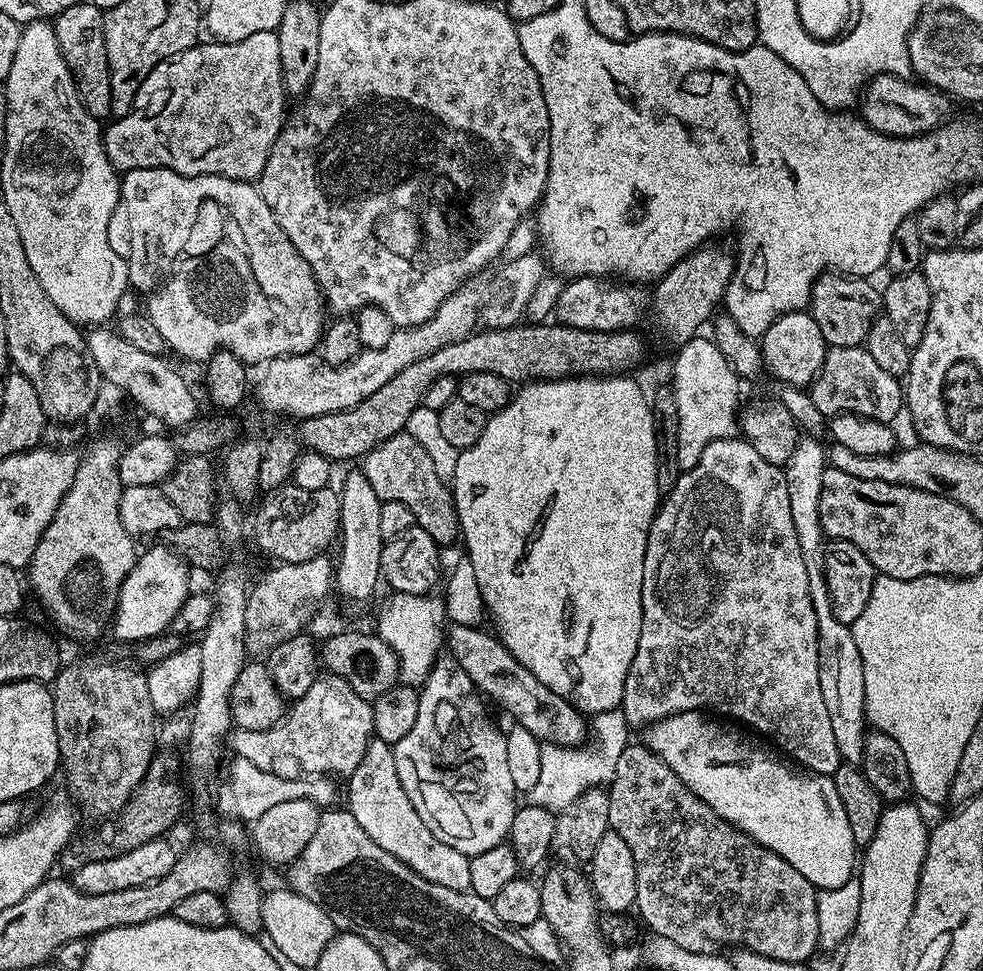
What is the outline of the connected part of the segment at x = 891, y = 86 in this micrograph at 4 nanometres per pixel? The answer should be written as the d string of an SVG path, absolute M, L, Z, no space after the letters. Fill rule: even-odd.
M902 76L872 77L863 89L862 99L859 101L859 104L861 103L858 109L859 115L874 130L885 132L888 136L923 136L926 132L933 132L953 115L953 101L945 93L923 82L915 82L916 84L913 82L915 82L913 79Z

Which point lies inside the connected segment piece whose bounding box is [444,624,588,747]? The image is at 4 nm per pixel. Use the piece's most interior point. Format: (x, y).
(495, 672)

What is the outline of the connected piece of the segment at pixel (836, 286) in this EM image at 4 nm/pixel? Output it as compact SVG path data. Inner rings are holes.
M833 272L822 273L812 283L812 294L808 298L807 311L811 312L822 338L829 348L859 348L867 341L868 331L882 312L882 292L868 278Z

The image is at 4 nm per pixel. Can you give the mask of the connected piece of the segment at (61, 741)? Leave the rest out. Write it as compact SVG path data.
M104 660L101 664L72 664L61 667L60 673L56 676L50 688L52 701L54 702L54 726L58 730L58 750L60 751L60 762L62 765L62 776L68 783L68 788L77 796L75 799L81 805L89 804L96 818L108 818L123 808L129 795L140 785L144 775L153 767L152 755L158 749L158 714L150 702L150 686L148 677L143 671L139 672L136 668L131 668L128 664L115 664L112 660Z

